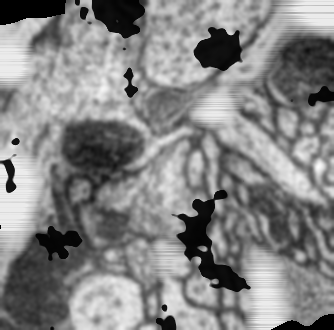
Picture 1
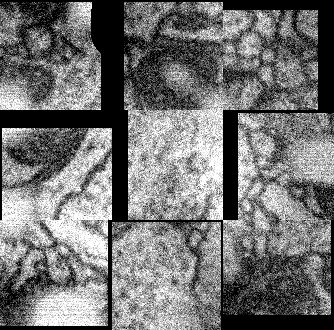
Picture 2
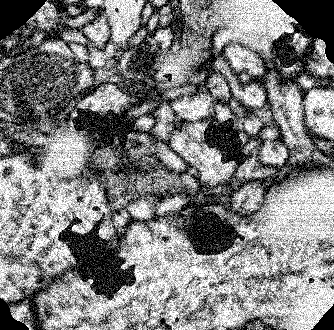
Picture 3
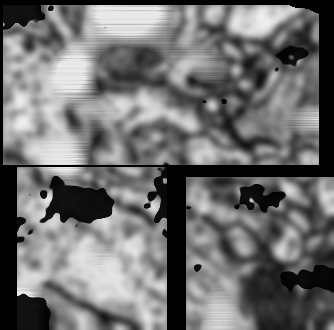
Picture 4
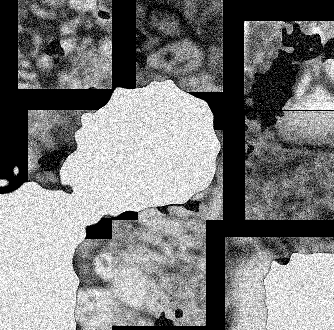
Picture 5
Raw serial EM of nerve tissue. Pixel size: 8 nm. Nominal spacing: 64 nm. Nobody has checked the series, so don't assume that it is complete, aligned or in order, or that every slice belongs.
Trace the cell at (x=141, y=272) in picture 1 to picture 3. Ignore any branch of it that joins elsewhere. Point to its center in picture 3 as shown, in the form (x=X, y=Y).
(x=250, y=167)

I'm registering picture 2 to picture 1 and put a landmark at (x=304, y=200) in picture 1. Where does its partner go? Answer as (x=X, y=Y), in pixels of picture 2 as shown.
(x=302, y=208)

